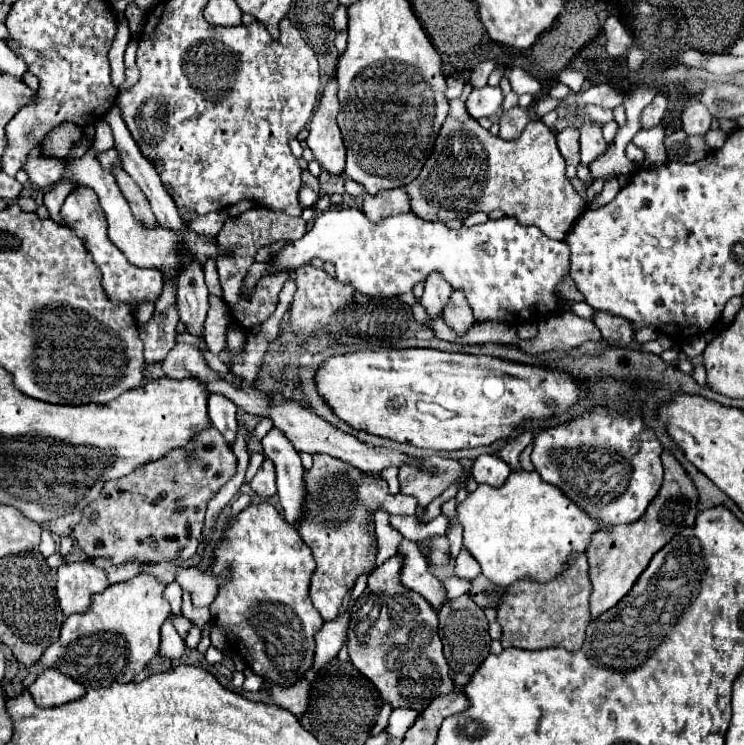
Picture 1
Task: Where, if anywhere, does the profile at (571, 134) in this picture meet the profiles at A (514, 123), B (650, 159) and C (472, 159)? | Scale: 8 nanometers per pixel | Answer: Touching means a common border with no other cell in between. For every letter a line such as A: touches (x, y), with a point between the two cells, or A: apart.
A: apart
B: apart
C: touches (561, 155)

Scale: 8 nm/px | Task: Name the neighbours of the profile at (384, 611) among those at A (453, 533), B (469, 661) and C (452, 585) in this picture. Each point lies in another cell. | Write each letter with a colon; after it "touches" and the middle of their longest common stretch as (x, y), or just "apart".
A: apart
B: touches (442, 643)
C: apart

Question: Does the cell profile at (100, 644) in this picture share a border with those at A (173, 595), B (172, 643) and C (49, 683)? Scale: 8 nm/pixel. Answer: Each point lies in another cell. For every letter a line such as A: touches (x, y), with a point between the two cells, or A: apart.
A: touches (167, 600)
B: touches (160, 635)
C: touches (63, 674)

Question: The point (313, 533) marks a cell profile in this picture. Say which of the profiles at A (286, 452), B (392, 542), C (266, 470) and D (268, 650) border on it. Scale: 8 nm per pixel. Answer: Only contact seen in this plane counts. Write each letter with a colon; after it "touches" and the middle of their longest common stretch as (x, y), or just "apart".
A: touches (303, 499)
B: touches (377, 549)
C: apart
D: touches (311, 575)

